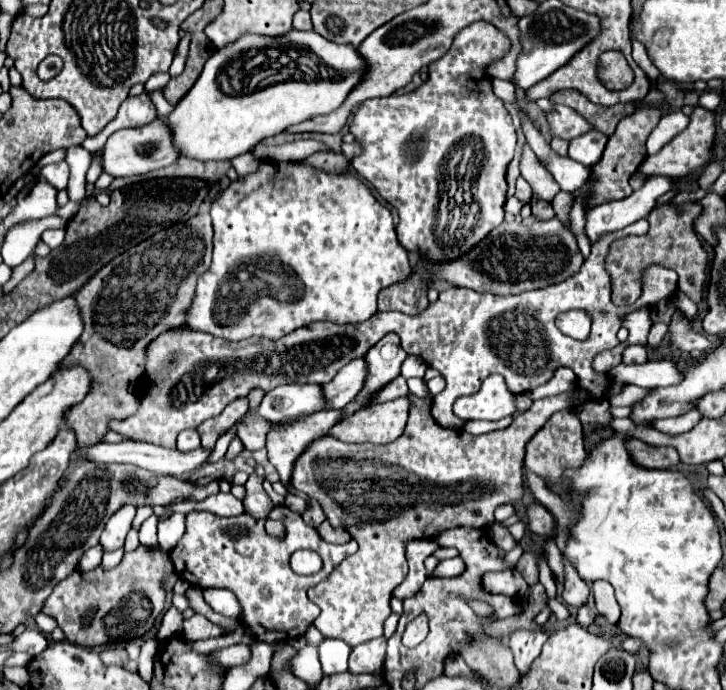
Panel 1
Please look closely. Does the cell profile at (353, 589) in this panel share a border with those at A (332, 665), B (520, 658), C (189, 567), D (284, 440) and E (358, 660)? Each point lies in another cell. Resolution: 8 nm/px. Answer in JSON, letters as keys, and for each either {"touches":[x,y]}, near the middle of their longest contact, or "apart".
{"A":{"touches":[339,639]},"B":"apart","C":{"touches":[326,577]},"D":{"touches":[301,454]},"E":{"touches":[367,641]}}

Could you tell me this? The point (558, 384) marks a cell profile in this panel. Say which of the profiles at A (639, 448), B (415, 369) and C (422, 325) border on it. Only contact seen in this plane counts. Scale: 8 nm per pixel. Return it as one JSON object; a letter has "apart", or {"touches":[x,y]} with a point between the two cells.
{"A":"apart","B":"apart","C":{"touches":[553,376]}}

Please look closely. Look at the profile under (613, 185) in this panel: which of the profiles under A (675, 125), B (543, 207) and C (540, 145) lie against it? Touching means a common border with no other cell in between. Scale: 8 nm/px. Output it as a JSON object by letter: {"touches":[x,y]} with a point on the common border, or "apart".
{"A":{"touches":[650,133]},"B":"apart","C":{"touches":[591,176]}}

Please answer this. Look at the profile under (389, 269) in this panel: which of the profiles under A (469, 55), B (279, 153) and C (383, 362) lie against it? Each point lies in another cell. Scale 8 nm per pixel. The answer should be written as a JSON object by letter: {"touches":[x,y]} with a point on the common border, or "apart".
{"A":{"touches":[399,240]},"B":{"touches":[282,160]},"C":"apart"}

